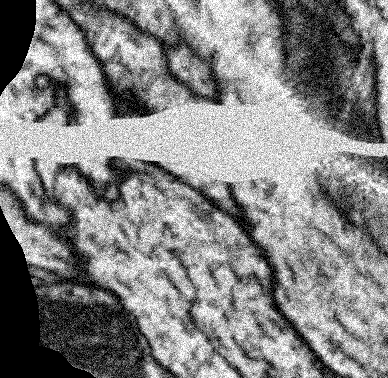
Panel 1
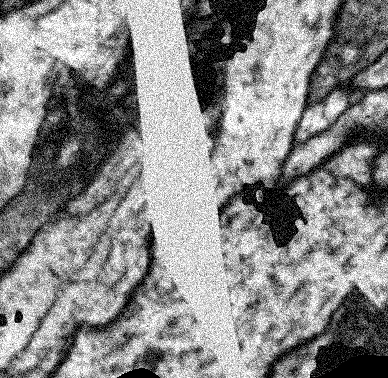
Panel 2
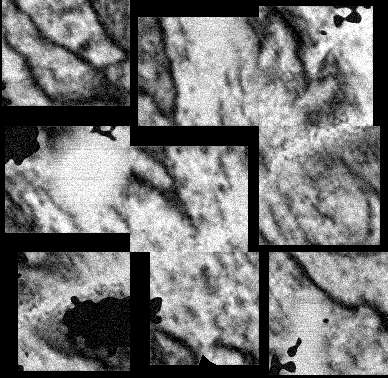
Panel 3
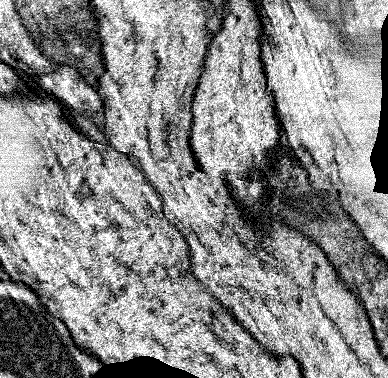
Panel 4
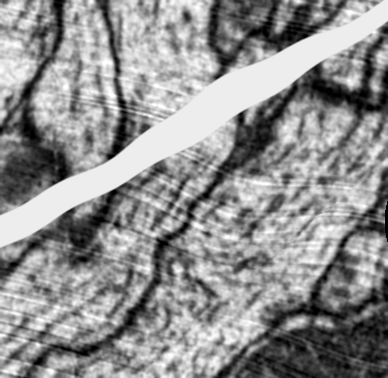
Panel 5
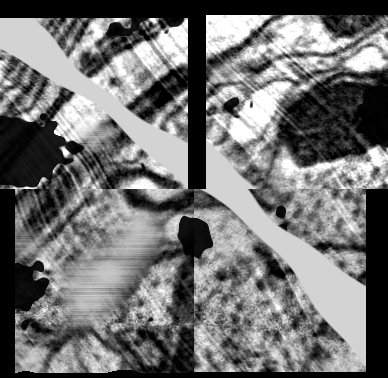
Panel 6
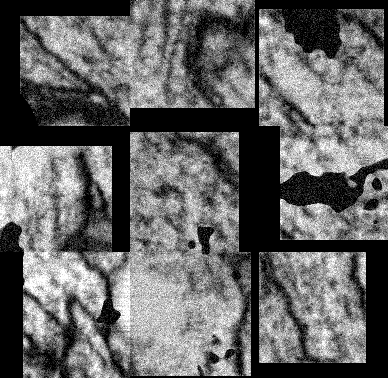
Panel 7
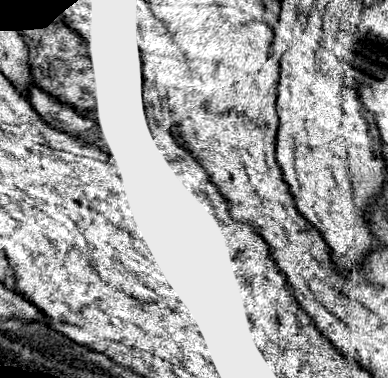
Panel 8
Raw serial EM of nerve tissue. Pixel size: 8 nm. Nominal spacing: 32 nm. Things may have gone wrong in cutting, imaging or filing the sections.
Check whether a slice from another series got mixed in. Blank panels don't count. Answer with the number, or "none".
6

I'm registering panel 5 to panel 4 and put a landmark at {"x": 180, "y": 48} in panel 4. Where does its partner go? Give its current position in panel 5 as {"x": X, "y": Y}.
{"x": 131, "y": 21}

